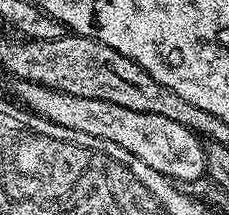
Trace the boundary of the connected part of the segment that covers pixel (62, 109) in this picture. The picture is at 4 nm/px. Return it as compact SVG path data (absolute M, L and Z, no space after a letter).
M28 80L22 81L18 87L18 99L26 111L34 112L57 126L65 126L65 130L77 130L81 134L90 134L92 138L113 142L113 146L129 150L129 154L141 158L145 166L153 166L153 170L172 182L204 179L207 171L204 141L170 118L161 118L161 114L141 114L141 110L128 110L113 102L101 102L101 98L77 98L77 94L61 94L61 90Z

